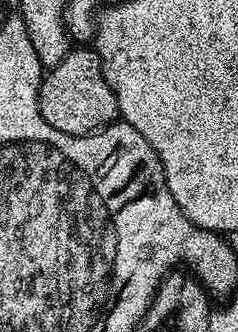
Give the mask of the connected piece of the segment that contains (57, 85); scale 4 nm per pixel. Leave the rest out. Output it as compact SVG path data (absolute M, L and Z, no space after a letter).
M74 47L56 67L52 67L42 78L42 86L38 92L40 115L44 115L44 123L52 123L56 131L64 131L68 135L89 137L108 125L119 120L120 114L116 95L112 87L108 87L108 79L104 79L102 60L92 47Z

